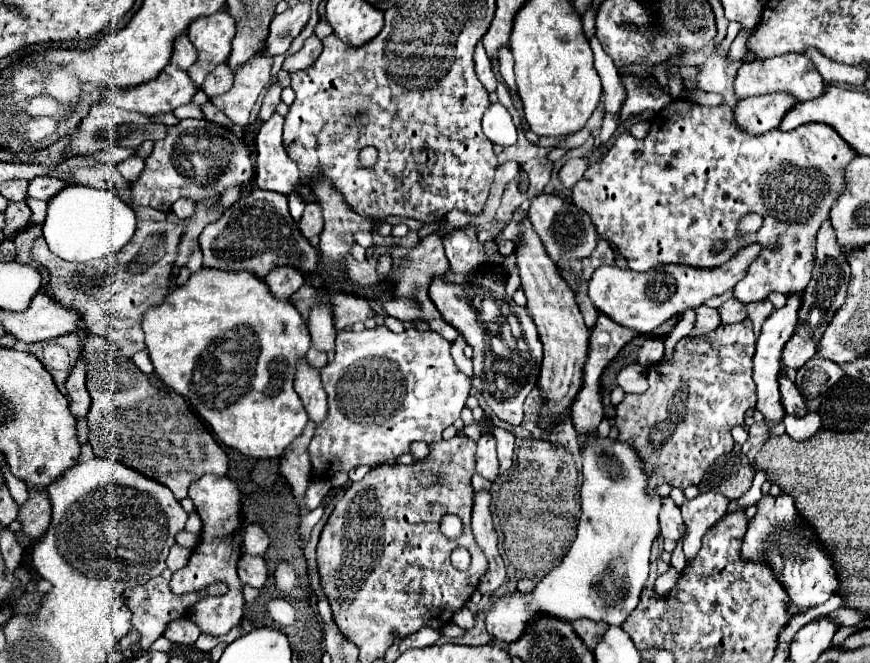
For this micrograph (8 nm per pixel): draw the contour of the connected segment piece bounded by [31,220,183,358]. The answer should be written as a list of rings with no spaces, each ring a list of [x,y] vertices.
[[[141,220],[137,222],[137,232],[133,234],[131,242],[121,248],[121,252],[85,264],[61,260],[49,252],[43,236],[39,236],[31,248],[31,260],[37,262],[49,292],[55,294],[61,290],[61,298],[55,300],[79,312],[81,322],[89,334],[105,338],[123,354],[127,354],[127,358],[133,358],[135,352],[145,350],[141,328],[143,314],[149,308],[163,304],[169,292],[169,276],[177,258],[181,234],[181,224]]]

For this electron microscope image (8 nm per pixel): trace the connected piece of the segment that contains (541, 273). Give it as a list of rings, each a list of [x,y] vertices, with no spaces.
[[[527,216],[519,220],[519,240],[517,240],[517,268],[521,276],[521,288],[527,296],[527,310],[537,324],[539,338],[543,342],[543,366],[539,376],[539,386],[543,390],[543,396],[549,400],[547,406],[539,412],[541,420],[539,426],[543,430],[551,430],[553,420],[561,420],[565,414],[565,408],[573,404],[575,394],[579,392],[583,384],[583,364],[587,358],[587,346],[589,346],[589,334],[591,330],[585,326],[581,310],[575,302],[575,292],[567,284],[567,280],[559,274],[557,264],[545,254],[541,246],[541,240],[537,232],[533,232],[533,226],[529,224]]]

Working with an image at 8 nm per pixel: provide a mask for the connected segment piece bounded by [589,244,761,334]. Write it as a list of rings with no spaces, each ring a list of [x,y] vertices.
[[[749,244],[737,256],[731,256],[731,260],[727,260],[721,268],[689,268],[685,264],[661,264],[657,268],[651,268],[649,272],[633,272],[631,268],[603,264],[593,272],[589,280],[589,298],[595,308],[607,314],[613,322],[625,328],[633,328],[641,334],[649,334],[671,316],[679,316],[687,308],[697,308],[707,298],[731,290],[745,276],[757,252],[761,252],[761,246]]]

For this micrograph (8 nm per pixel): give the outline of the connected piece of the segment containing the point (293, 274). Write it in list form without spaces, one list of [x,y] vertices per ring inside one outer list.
[[[281,266],[269,272],[269,276],[265,276],[265,282],[269,284],[273,296],[283,300],[283,298],[289,298],[293,292],[297,292],[303,286],[305,276],[303,272],[297,272],[293,266]]]

